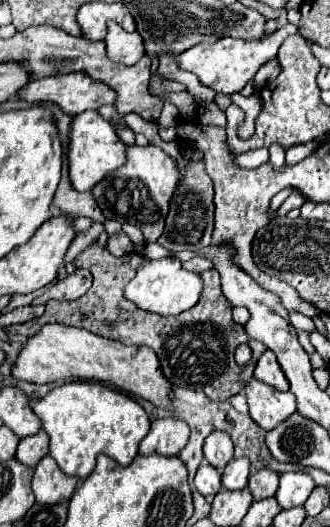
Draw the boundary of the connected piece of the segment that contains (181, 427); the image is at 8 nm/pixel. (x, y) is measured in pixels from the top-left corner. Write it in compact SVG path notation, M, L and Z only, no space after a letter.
M161 418L151 424L149 434L139 446L139 454L177 456L189 440L189 426L179 418Z

